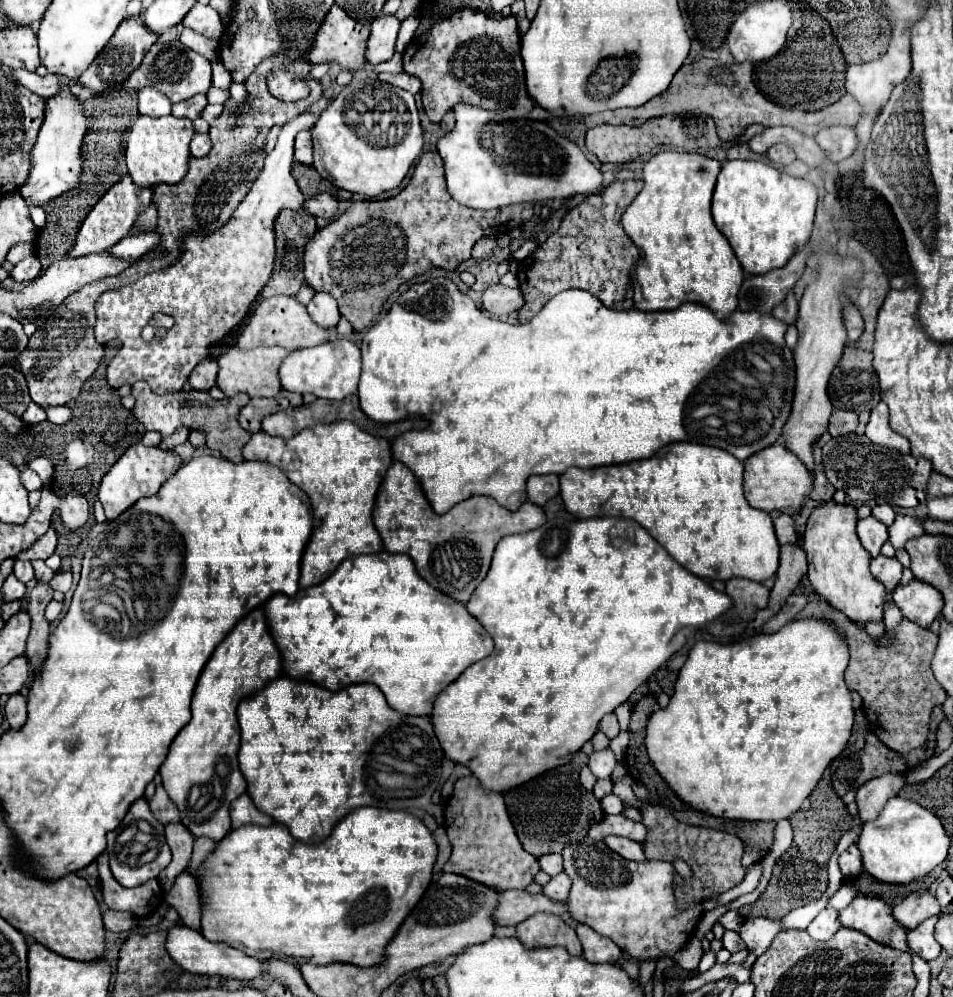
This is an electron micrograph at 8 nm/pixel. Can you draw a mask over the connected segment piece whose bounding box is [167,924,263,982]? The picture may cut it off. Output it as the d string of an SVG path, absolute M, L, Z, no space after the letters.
M173 926L167 936L167 952L171 958L187 972L191 974L203 974L203 976L221 976L221 978L233 978L233 980L259 980L263 978L263 966L259 960L243 954L241 950L227 946L223 942L211 942L201 936L201 932L195 932L187 926Z

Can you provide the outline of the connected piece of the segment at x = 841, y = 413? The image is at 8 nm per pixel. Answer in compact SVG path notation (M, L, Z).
M837 410L831 414L829 420L829 434L831 436L843 436L857 430L857 414L851 410Z

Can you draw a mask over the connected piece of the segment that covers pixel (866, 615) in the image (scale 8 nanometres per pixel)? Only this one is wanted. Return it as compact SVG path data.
M825 502L817 506L809 520L807 530L803 534L803 548L809 560L809 582L813 590L825 598L835 610L843 612L851 622L857 622L861 628L865 628L869 622L881 622L883 620L883 608L887 602L887 590L885 586L871 576L869 564L871 556L867 550L863 550L857 534L857 512L851 504L835 504Z

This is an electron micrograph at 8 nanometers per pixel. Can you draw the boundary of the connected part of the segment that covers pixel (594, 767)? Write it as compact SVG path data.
M609 748L605 750L599 750L599 752L593 752L589 756L589 770L591 774L597 778L597 780L603 780L603 778L611 778L613 774L613 752Z

